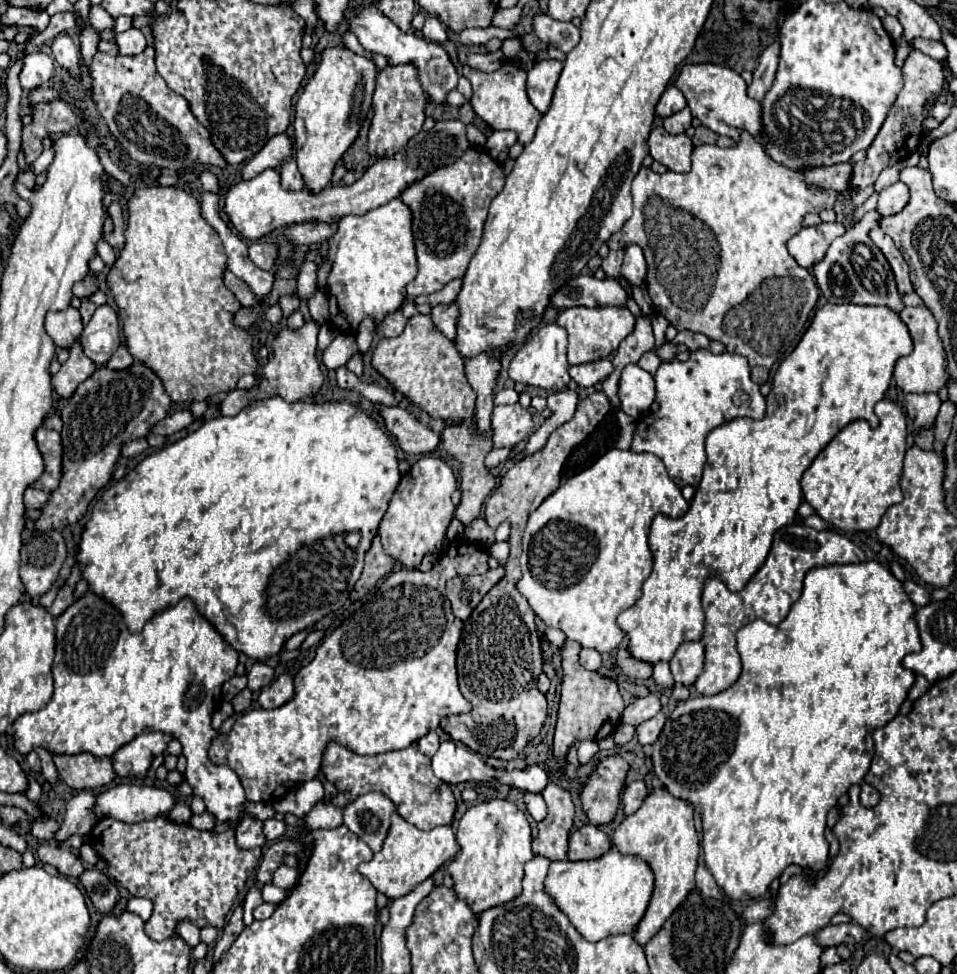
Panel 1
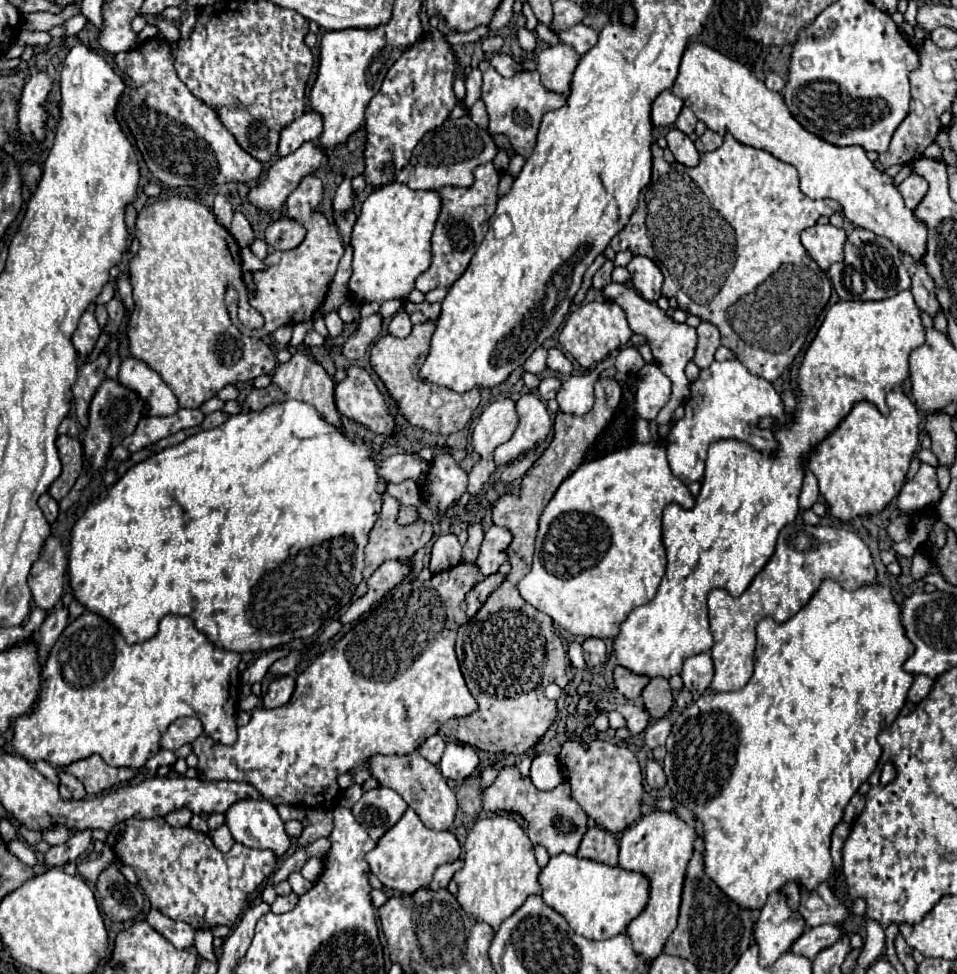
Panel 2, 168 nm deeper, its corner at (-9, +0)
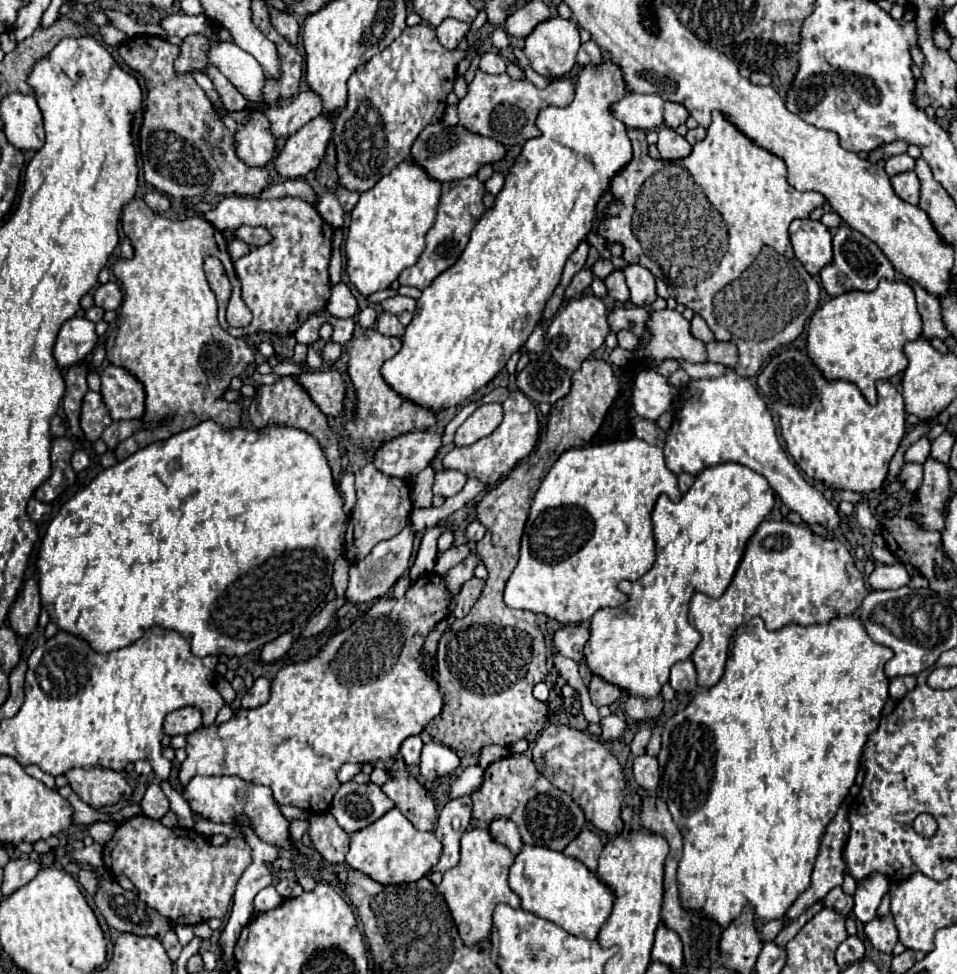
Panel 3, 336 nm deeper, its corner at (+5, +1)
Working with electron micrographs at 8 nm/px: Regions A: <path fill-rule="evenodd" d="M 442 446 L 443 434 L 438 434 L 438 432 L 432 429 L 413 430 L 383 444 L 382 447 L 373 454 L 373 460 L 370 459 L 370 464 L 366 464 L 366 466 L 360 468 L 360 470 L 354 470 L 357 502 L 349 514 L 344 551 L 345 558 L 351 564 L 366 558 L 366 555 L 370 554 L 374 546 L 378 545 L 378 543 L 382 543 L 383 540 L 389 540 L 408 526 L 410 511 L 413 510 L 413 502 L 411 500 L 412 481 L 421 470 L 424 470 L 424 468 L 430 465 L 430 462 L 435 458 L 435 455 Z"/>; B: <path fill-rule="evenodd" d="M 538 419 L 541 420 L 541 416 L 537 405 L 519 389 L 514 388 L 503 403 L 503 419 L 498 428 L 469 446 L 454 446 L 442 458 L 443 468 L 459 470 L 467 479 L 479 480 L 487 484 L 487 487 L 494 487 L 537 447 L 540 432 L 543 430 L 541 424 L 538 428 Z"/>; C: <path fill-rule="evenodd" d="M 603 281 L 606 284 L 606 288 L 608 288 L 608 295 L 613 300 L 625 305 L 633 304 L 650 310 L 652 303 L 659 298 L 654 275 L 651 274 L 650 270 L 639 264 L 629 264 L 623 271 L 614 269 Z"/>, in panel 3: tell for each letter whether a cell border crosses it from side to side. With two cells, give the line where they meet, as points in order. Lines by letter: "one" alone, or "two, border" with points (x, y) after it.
A: two, border (373, 459), (374, 464), (382, 471), (397, 477), (406, 477), (411, 482)
B: one
C: two, border (623, 271), (627, 287), (630, 303)

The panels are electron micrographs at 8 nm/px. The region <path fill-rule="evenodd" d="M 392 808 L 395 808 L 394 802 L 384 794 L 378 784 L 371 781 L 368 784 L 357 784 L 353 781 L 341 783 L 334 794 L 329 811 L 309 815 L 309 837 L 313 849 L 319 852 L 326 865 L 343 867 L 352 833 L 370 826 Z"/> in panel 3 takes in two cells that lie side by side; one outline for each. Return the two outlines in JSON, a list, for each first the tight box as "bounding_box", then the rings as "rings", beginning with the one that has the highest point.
[{"bounding_box":[329,781,395,835],"rings":[[[346,781],[334,794],[329,811],[336,822],[352,835],[376,822],[392,808],[395,808],[394,802],[378,784],[371,781],[368,784]]]},{"bounding_box":[309,811,351,867],"rings":[[[331,811],[309,815],[309,823],[313,849],[319,852],[326,865],[343,867],[351,834],[336,822]]]}]

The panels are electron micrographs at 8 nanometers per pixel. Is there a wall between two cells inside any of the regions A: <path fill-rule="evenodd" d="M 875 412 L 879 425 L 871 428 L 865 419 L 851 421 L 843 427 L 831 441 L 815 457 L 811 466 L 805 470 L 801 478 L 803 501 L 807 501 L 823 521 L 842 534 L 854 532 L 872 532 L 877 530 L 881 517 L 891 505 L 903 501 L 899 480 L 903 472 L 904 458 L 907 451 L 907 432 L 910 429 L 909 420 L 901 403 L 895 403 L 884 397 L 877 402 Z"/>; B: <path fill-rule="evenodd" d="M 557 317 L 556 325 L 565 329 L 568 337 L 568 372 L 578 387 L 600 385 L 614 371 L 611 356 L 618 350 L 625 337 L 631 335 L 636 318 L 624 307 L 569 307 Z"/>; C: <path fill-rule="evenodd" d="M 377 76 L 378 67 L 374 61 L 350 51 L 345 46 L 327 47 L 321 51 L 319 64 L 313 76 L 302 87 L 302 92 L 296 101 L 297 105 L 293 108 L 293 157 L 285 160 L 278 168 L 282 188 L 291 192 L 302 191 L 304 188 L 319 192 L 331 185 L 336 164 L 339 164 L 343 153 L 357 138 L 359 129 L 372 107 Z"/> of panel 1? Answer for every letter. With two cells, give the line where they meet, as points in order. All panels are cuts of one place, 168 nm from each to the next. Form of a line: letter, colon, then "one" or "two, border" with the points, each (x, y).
A: one
B: two, border (610, 357), (590, 361), (570, 366)
C: two, border (293, 157), (299, 172), (305, 187)

